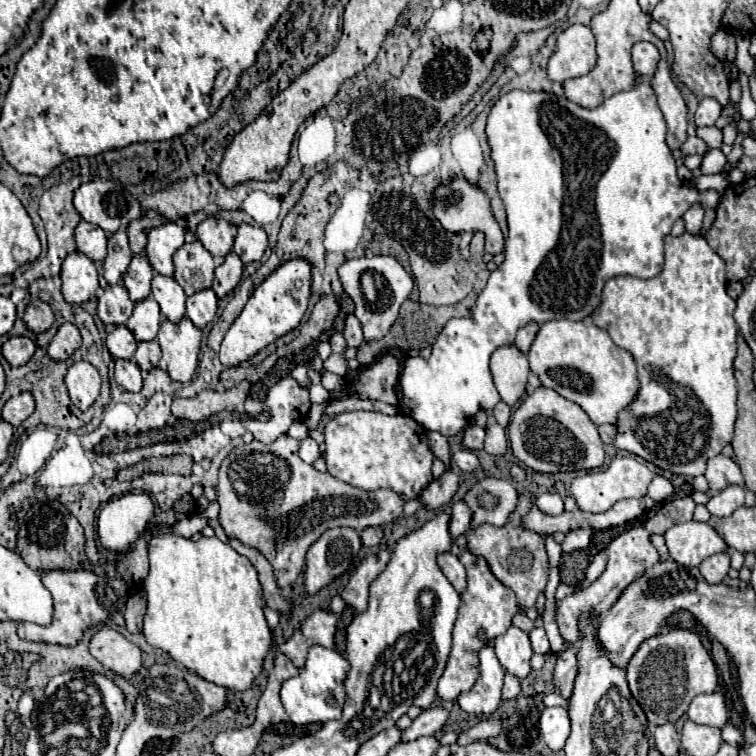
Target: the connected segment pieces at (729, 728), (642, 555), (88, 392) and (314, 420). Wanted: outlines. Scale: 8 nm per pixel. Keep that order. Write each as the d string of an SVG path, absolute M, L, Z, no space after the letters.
M726 722L726 726L722 728L722 738L724 738L728 744L732 744L732 746L740 746L740 744L742 744L742 734L740 734L740 730L738 730L736 726L732 726L730 722Z
M636 526L636 528L630 528L626 532L622 532L618 538L614 538L608 548L606 548L606 554L608 554L608 566L606 570L602 572L602 576L590 584L586 590L582 592L576 592L572 596L566 596L564 600L558 602L558 628L560 628L560 634L562 638L568 642L568 644L574 644L580 634L578 634L578 616L580 614L594 614L594 616L600 616L602 612L606 612L608 608L614 606L614 602L620 598L620 594L634 582L638 580L648 568L652 568L654 564L660 562L660 554L658 550L650 544L650 532L644 530L642 526Z
M74 362L64 378L70 400L80 408L86 410L92 406L100 392L100 374L90 362Z
M312 404L310 412L308 412L308 420L306 420L306 426L308 428L316 428L320 418L322 418L322 410L324 410L324 404Z

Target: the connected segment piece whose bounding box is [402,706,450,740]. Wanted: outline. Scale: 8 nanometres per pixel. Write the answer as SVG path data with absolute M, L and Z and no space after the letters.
M432 706L428 710L424 710L418 718L414 718L412 726L408 730L404 730L402 740L416 740L420 736L434 736L438 730L442 730L448 716L450 716L450 710L446 710L442 706Z

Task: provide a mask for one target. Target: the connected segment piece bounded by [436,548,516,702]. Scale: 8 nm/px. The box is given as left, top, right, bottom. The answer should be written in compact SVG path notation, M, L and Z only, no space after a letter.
M468 548L460 554L460 562L466 568L466 590L460 594L460 610L458 610L458 620L454 624L454 642L452 642L452 652L448 658L448 664L444 668L444 674L438 682L436 694L444 702L454 702L462 692L468 692L476 680L480 678L480 662L478 662L478 652L488 646L488 642L494 642L498 636L502 636L510 622L512 616L516 614L516 598L514 592L504 586L490 570L488 562L480 556L474 556Z

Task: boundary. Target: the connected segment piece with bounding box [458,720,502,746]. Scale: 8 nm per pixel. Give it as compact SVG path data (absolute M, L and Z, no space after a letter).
M482 720L476 726L472 726L470 730L460 732L458 734L458 744L460 746L466 746L466 744L476 742L476 740L486 740L490 736L500 734L500 730L502 730L502 724L500 722L496 722L496 720Z

